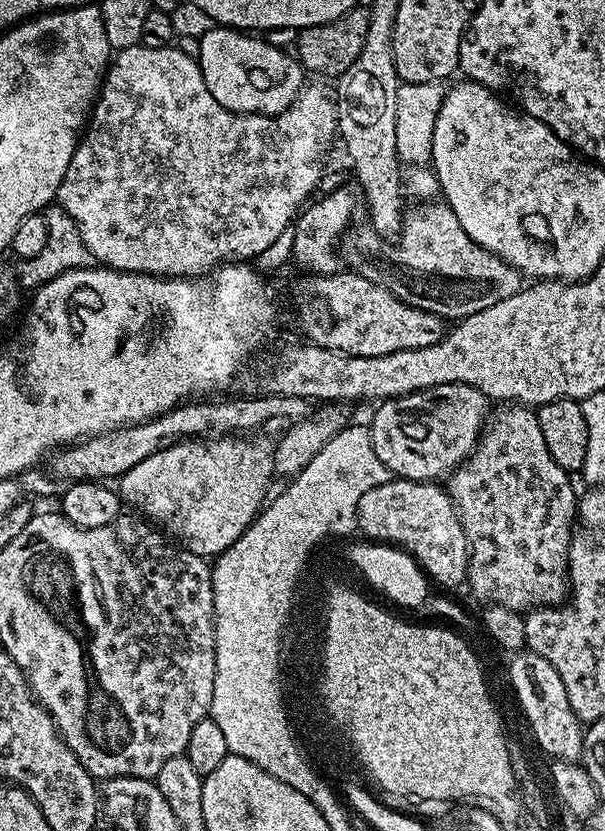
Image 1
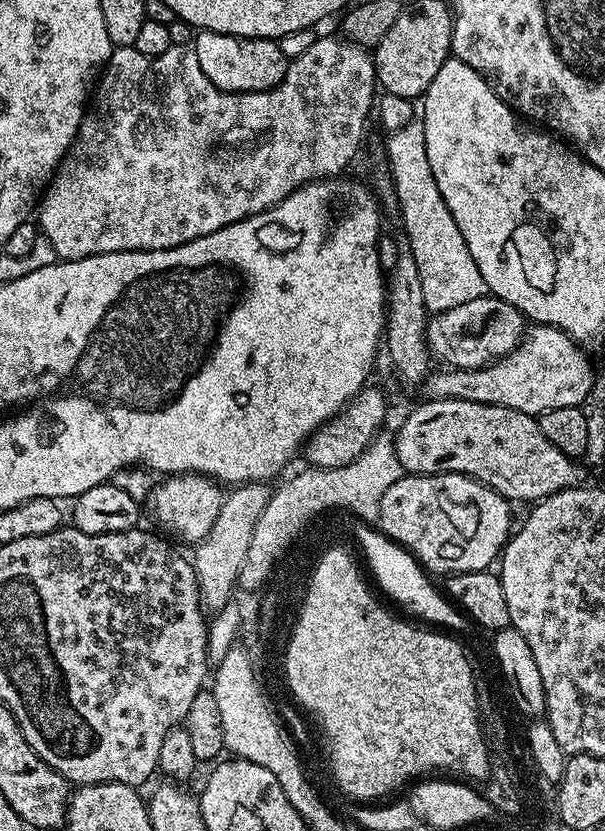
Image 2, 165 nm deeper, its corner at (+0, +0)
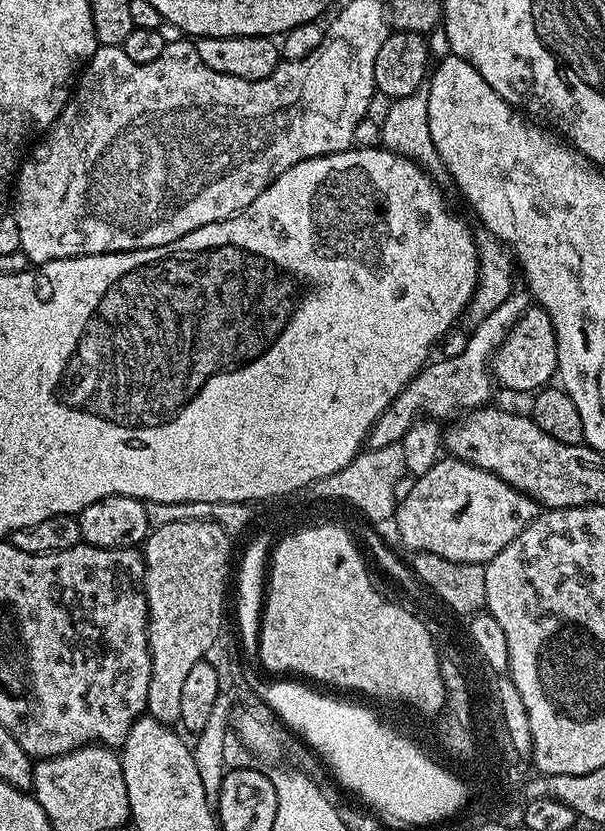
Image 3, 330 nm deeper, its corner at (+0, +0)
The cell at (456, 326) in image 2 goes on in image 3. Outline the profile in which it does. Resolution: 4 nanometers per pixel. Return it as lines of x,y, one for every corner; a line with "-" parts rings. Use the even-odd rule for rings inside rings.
530,306
522,314
519,322
510,330
510,334
496,349
496,355
492,358
490,371
495,383
512,392
535,393
545,387
548,380
557,375
558,366
558,342
554,326
550,322
550,314
539,306

